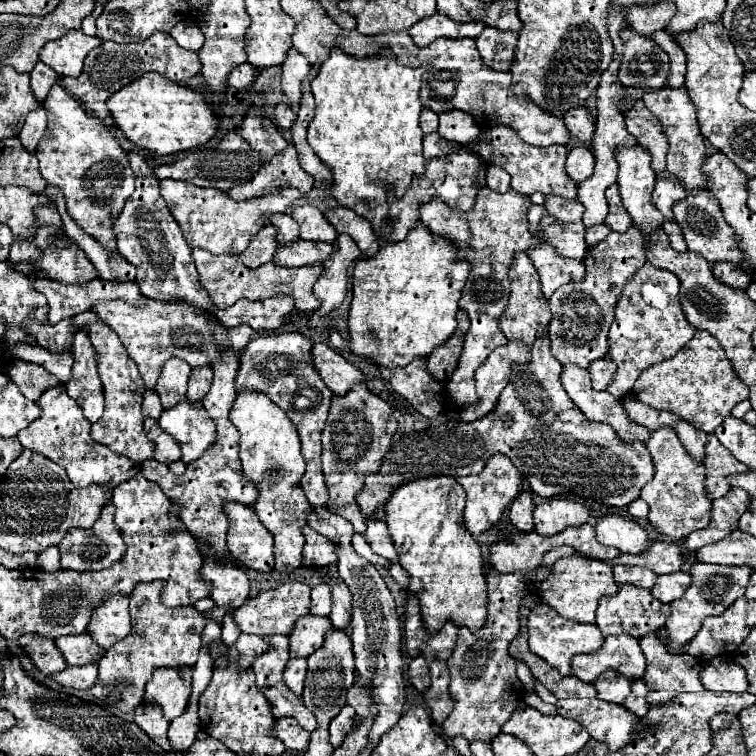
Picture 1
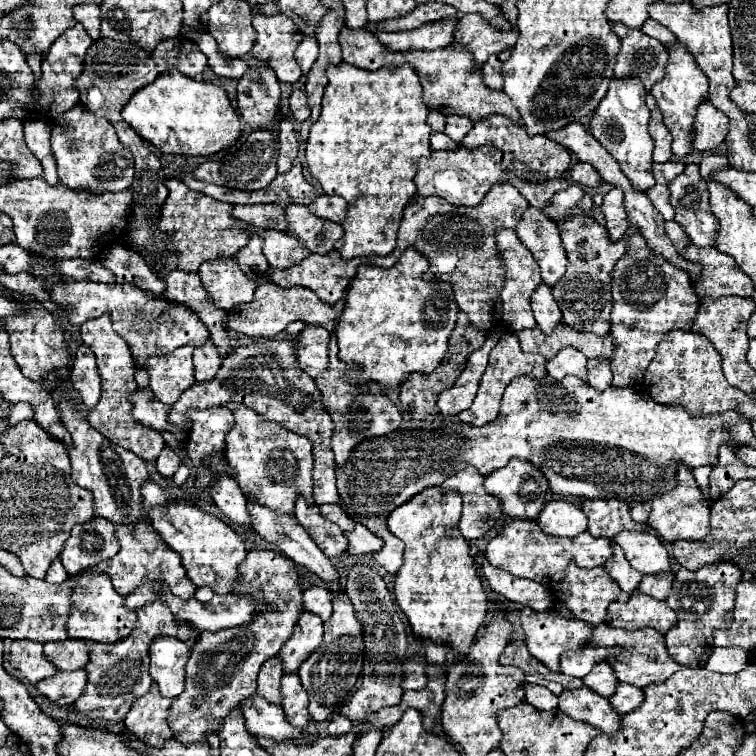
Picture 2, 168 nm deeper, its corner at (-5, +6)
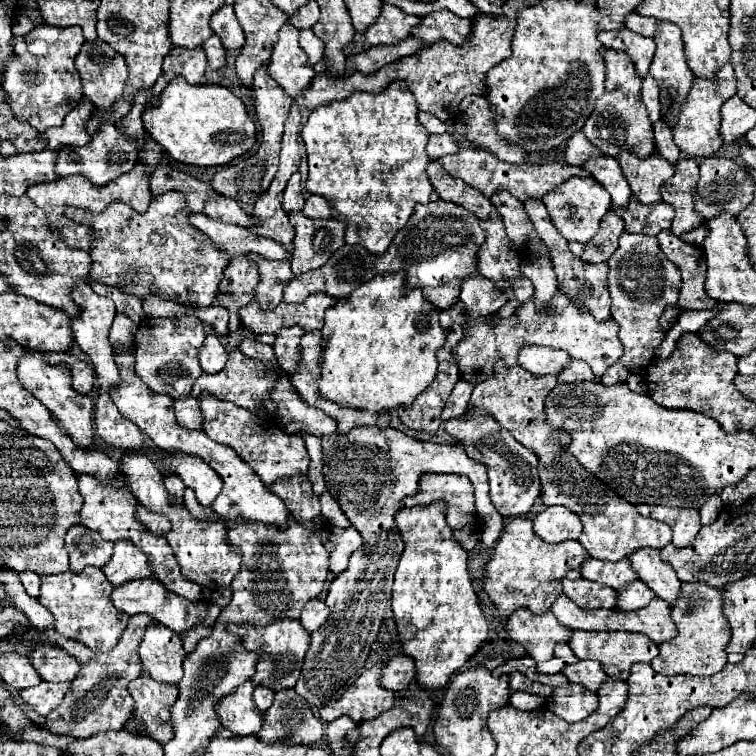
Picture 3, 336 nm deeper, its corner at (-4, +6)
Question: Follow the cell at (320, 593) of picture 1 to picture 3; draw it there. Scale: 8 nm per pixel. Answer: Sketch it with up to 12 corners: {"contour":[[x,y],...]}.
{"contour":[[321,599],[307,601],[299,621],[307,631],[319,629],[329,617]]}

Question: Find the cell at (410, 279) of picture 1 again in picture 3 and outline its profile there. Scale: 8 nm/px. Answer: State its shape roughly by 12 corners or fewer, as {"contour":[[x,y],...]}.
{"contour":[[381,273],[325,311],[325,399],[411,405],[441,309]]}

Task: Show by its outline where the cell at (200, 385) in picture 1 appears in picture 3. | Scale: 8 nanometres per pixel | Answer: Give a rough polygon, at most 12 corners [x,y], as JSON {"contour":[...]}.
{"contour":[[215,333],[199,349],[203,373],[217,373],[227,363],[227,349]]}

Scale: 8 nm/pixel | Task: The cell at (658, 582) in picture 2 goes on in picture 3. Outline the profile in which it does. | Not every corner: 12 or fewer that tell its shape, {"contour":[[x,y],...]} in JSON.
{"contour":[[643,581],[619,591],[617,609],[633,611],[647,605],[653,593]]}

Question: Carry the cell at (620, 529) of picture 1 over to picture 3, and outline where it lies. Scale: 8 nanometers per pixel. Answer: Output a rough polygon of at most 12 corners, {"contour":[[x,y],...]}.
{"contour":[[655,547],[629,557],[639,579],[669,605],[679,579]]}

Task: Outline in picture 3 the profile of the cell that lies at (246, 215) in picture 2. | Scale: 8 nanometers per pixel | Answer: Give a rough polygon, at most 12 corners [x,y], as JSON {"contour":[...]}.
{"contour":[[219,195],[203,213],[211,219],[255,227],[259,219]]}

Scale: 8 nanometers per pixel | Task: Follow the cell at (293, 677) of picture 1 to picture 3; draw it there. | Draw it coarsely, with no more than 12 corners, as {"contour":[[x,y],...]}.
{"contour":[[295,689],[275,693],[261,739],[315,743],[323,725]]}

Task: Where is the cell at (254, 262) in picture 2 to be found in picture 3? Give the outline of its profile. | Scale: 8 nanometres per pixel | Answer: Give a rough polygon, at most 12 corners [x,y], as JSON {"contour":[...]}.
{"contour":[[249,255],[229,261],[219,291],[231,311],[231,335],[239,329],[239,307],[255,297],[257,263]]}

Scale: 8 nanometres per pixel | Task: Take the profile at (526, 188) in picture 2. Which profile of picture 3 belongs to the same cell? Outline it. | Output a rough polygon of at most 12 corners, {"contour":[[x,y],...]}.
{"contour":[[541,199],[525,209],[551,251],[559,291],[611,319],[607,263],[585,263],[551,223]]}

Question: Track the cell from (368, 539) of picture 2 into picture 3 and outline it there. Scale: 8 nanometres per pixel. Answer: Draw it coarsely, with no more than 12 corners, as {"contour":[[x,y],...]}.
{"contour":[[325,527],[321,541],[329,569],[341,573],[351,553],[363,549],[355,527]]}

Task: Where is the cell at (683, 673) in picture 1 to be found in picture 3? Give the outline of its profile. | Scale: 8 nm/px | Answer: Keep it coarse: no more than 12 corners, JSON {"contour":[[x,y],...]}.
{"contour":[[573,631],[579,659],[599,661],[627,681],[633,663],[651,663],[659,647],[631,631]]}

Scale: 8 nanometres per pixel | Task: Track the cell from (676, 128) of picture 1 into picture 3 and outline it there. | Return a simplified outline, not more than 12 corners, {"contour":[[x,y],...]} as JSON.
{"contour":[[659,21],[649,75],[675,127],[695,81],[675,23]]}

